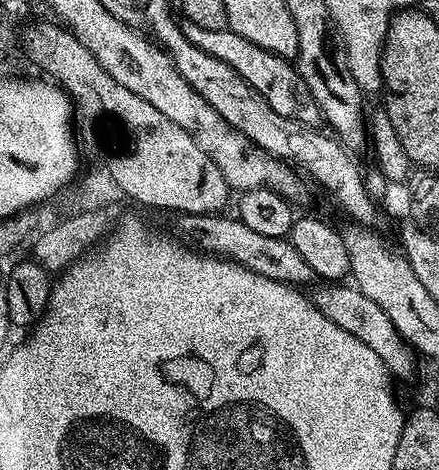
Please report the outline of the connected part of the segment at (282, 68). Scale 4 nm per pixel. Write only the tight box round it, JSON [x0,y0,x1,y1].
[181,21,323,127]

